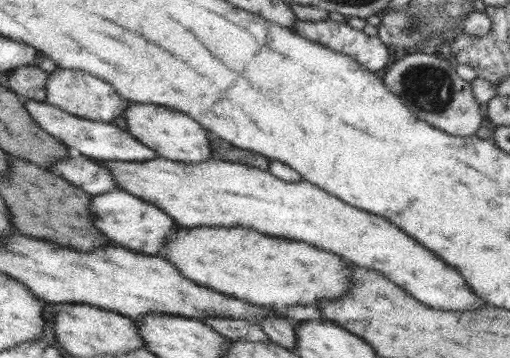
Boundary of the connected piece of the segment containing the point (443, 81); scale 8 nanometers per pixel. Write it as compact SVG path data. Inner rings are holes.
M417 49L414 52L396 53L392 65L384 70L381 83L394 96L401 98L406 108L434 129L458 136L474 135L483 122L479 102L471 94L470 82L456 75L447 59Z

